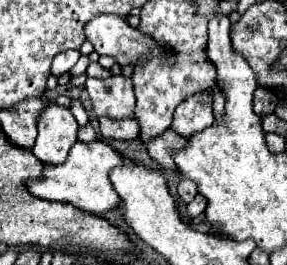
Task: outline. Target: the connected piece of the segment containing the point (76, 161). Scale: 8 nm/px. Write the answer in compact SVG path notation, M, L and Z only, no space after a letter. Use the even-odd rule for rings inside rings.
M76 141L64 163L44 165L40 179L28 181L28 191L38 199L70 203L80 211L100 215L104 211L118 207L118 203L120 203L120 197L116 195L108 173L112 167L118 167L124 163L126 163L126 159L120 153L116 153L110 145L106 145L104 141L92 141L92 143Z

